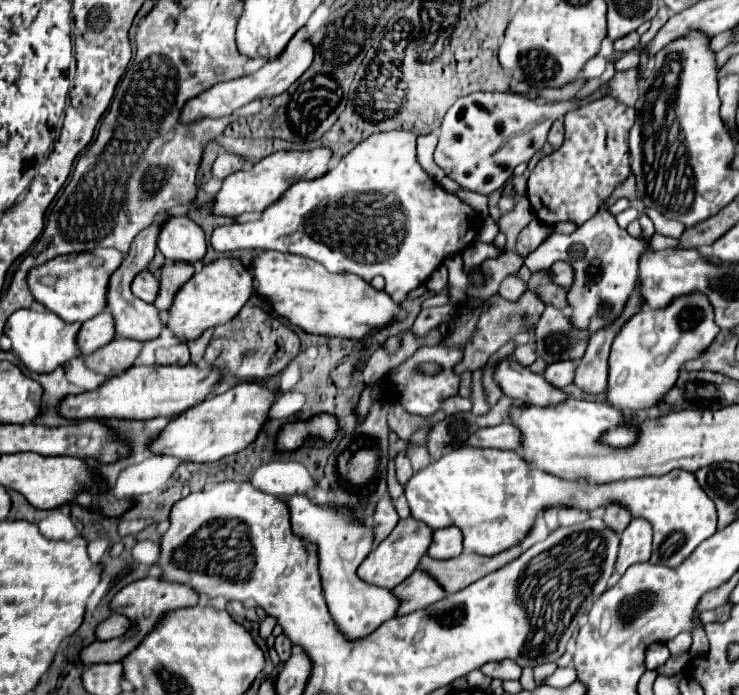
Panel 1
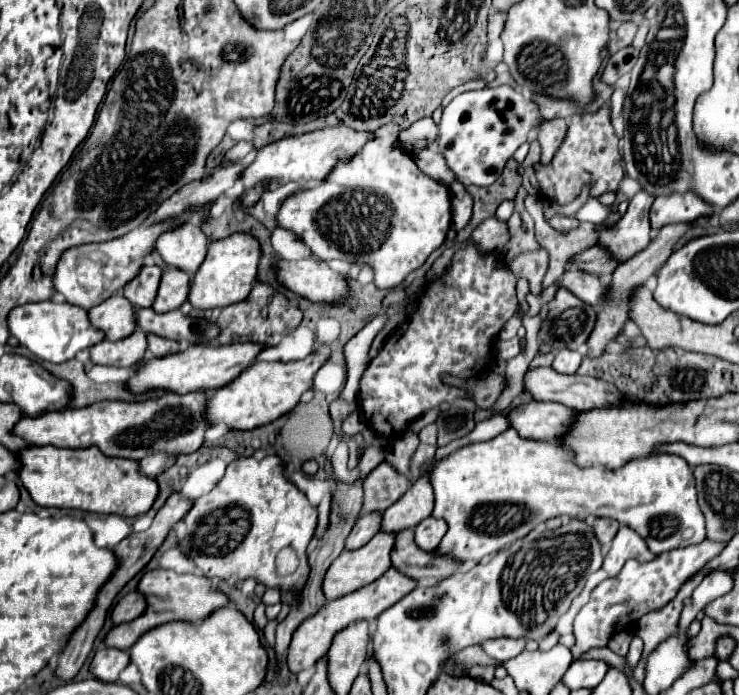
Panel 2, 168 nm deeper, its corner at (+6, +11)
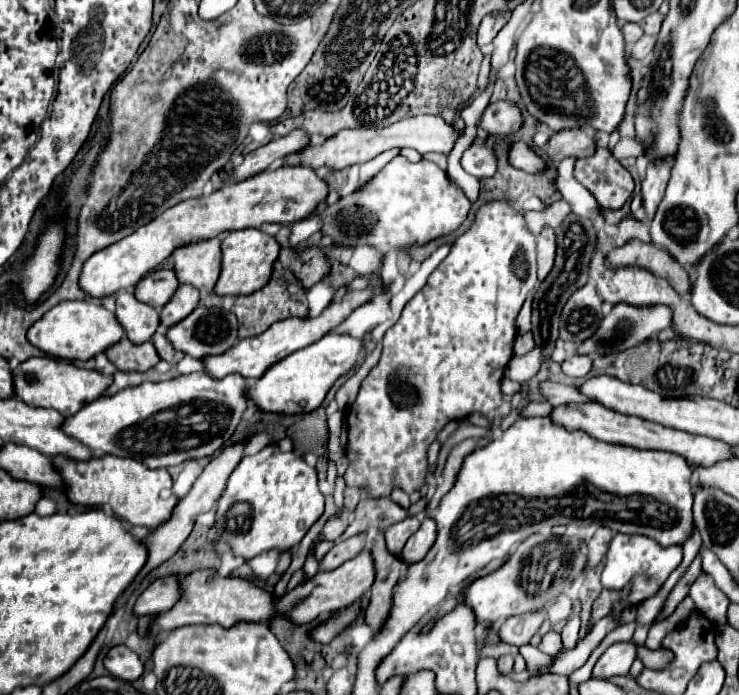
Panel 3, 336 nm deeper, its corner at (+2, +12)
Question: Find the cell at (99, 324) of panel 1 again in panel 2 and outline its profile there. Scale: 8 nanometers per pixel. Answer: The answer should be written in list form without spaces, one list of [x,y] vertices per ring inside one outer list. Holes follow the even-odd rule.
[[[113,295],[107,301],[103,301],[97,307],[89,309],[91,323],[97,329],[105,331],[105,339],[109,341],[119,341],[129,337],[135,327],[135,307],[123,297],[123,295]]]

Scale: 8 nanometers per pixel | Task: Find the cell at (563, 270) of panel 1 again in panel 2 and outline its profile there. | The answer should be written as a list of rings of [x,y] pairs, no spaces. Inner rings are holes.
[[[599,245],[587,249],[587,251],[581,251],[577,257],[575,257],[575,263],[581,271],[587,271],[591,275],[611,275],[617,265],[615,265],[615,257],[611,257],[607,253],[607,249],[599,249]]]

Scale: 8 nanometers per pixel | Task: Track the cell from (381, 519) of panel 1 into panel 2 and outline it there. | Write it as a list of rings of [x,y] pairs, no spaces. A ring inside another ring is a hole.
[[[369,513],[369,515],[365,515],[363,519],[359,519],[357,523],[355,523],[355,527],[353,527],[353,531],[349,533],[349,537],[347,537],[347,541],[345,541],[345,549],[349,549],[349,551],[353,551],[353,549],[359,549],[359,547],[363,547],[365,543],[369,543],[371,541],[371,537],[379,531],[379,527],[381,527],[381,513]]]

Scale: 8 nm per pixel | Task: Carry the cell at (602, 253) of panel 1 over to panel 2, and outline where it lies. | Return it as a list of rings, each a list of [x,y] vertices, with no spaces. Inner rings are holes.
[[[637,191],[629,201],[627,213],[613,227],[599,227],[599,245],[607,247],[619,261],[625,261],[649,245],[649,209],[655,197],[651,193]]]

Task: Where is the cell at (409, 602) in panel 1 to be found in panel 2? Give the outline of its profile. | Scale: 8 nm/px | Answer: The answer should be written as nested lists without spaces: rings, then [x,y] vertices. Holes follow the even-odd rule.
[[[391,567],[377,581],[373,581],[373,583],[357,589],[355,593],[339,597],[339,601],[329,601],[327,605],[323,605],[323,609],[319,609],[319,613],[315,613],[307,621],[303,621],[297,627],[297,631],[293,633],[293,641],[291,641],[289,653],[287,653],[289,669],[293,673],[299,673],[299,671],[311,667],[313,663],[319,661],[319,657],[323,657],[329,651],[329,645],[331,645],[335,633],[343,631],[345,627],[349,627],[349,625],[353,625],[357,621],[369,621],[369,619],[379,617],[379,613],[383,613],[385,609],[389,609],[391,605],[395,605],[399,599],[403,599],[413,589],[415,589],[415,581]]]

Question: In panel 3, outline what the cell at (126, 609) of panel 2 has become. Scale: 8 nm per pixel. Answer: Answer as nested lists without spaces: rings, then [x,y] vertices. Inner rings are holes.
[[[177,576],[157,578],[139,594],[139,598],[133,606],[133,614],[135,616],[149,616],[149,614],[165,612],[175,604],[177,598],[179,598]]]

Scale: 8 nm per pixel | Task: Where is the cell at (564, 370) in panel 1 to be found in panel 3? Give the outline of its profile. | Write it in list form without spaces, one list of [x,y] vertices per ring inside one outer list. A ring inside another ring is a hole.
[[[575,354],[575,356],[569,356],[563,364],[561,364],[563,372],[567,376],[573,376],[573,378],[583,378],[589,374],[591,370],[591,358],[585,356],[585,354]]]

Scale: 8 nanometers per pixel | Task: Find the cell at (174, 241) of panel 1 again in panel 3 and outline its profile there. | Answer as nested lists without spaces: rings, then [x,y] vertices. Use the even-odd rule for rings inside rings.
[[[197,240],[175,248],[173,252],[175,274],[181,284],[213,290],[221,270],[219,240]]]

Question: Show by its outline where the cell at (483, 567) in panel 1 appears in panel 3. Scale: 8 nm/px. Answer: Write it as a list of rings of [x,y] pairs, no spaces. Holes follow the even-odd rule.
[[[407,516],[403,522],[389,526],[385,530],[385,540],[387,540],[387,548],[393,556],[399,556],[399,552],[403,550],[405,542],[409,540],[409,536],[413,536],[417,532],[417,518],[415,516]]]

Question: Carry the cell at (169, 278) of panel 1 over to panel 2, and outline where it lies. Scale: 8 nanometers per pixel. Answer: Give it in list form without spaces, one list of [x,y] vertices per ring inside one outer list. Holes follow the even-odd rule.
[[[171,269],[163,273],[157,299],[153,303],[155,313],[169,313],[179,309],[187,301],[189,293],[189,275],[179,269]]]

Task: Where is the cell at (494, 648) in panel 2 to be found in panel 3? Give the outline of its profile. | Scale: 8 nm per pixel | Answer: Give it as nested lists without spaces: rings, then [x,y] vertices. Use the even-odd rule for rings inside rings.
[[[545,610],[535,612],[531,616],[507,618],[503,626],[499,628],[499,640],[511,646],[525,646],[533,638],[533,634],[539,630],[543,618],[545,618]]]

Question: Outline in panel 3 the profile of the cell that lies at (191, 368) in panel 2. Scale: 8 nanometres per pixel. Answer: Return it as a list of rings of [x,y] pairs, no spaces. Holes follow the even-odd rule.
[[[367,286],[365,290],[347,290],[347,294],[343,296],[341,302],[331,302],[317,318],[287,318],[287,320],[281,320],[281,322],[275,322],[269,330],[265,330],[263,334],[259,336],[253,336],[253,338],[245,338],[241,340],[239,344],[235,344],[231,350],[227,350],[225,354],[219,354],[219,356],[205,356],[203,358],[203,366],[205,366],[205,372],[215,380],[221,380],[229,374],[239,374],[247,380],[257,380],[259,376],[263,376],[265,368],[269,368],[271,364],[279,362],[281,358],[289,356],[291,352],[297,352],[301,350],[303,346],[309,346],[313,342],[317,342],[323,334],[327,334],[329,330],[333,330],[337,324],[341,324],[355,308],[359,308],[361,304],[365,304],[367,300],[371,300],[375,288],[373,286]]]

